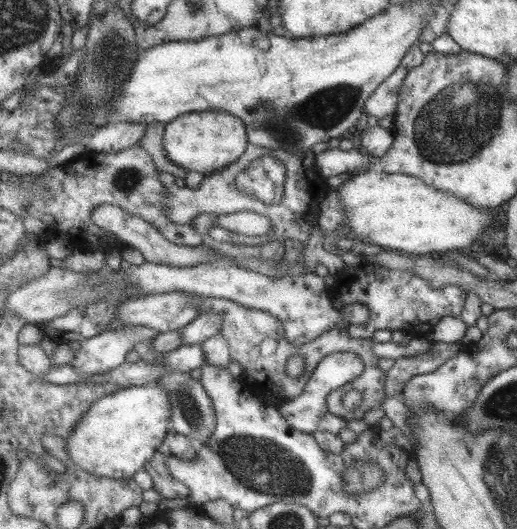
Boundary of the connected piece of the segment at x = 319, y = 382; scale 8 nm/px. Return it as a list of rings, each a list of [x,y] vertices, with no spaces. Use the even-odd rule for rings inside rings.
[[[332,352],[332,354],[328,354],[319,360],[311,376],[308,377],[303,391],[296,398],[284,400],[276,406],[278,413],[282,415],[282,419],[286,421],[286,424],[294,430],[310,434],[315,430],[324,430],[324,432],[337,434],[340,428],[346,427],[346,420],[328,412],[325,406],[327,394],[354,380],[362,371],[363,362],[356,354],[350,352]]]

